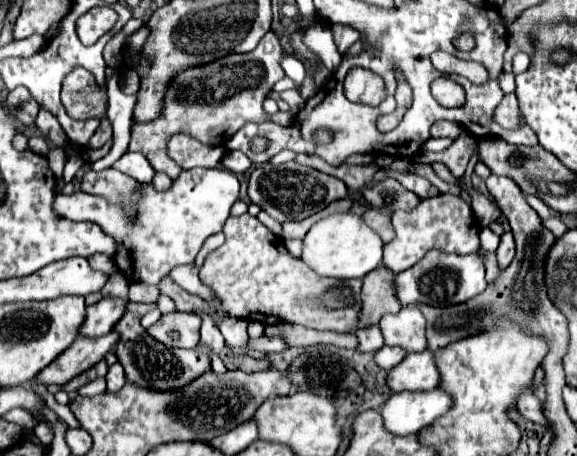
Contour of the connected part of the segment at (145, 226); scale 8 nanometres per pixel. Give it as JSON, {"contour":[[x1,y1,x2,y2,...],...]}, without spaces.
{"contour":[[189,169,181,171,177,181,167,191,157,191,153,185,139,185,141,199,135,205,135,213,129,215,121,205,105,201,85,191,75,191,73,195,57,195,55,211,57,215,71,221,93,221,111,235,117,245,115,265,131,283,157,285,163,277,171,273,173,267,193,263,203,241,223,229,229,217,231,205,239,199,239,181,231,171,225,169]]}

